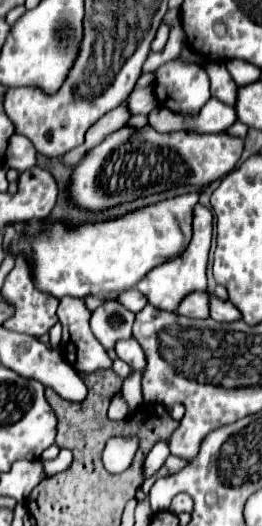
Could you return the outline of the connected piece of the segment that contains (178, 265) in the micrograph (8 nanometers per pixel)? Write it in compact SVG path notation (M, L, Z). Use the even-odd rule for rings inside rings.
M197 204L193 208L193 238L191 238L187 250L183 254L179 254L179 258L165 262L163 266L155 266L155 270L151 270L151 274L147 274L147 278L143 278L143 282L139 282L139 286L137 286L137 290L143 296L147 296L149 304L153 304L159 310L175 312L179 302L189 292L207 288L205 270L207 270L207 256L209 256L209 244L211 244L211 224L213 224L211 210L203 204Z

